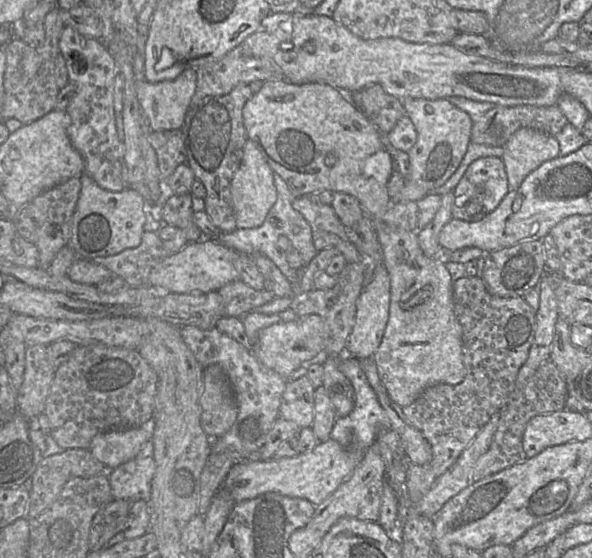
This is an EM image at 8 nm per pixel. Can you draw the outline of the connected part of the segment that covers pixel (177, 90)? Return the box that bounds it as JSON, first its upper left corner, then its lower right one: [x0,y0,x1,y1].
[135,69,197,131]

